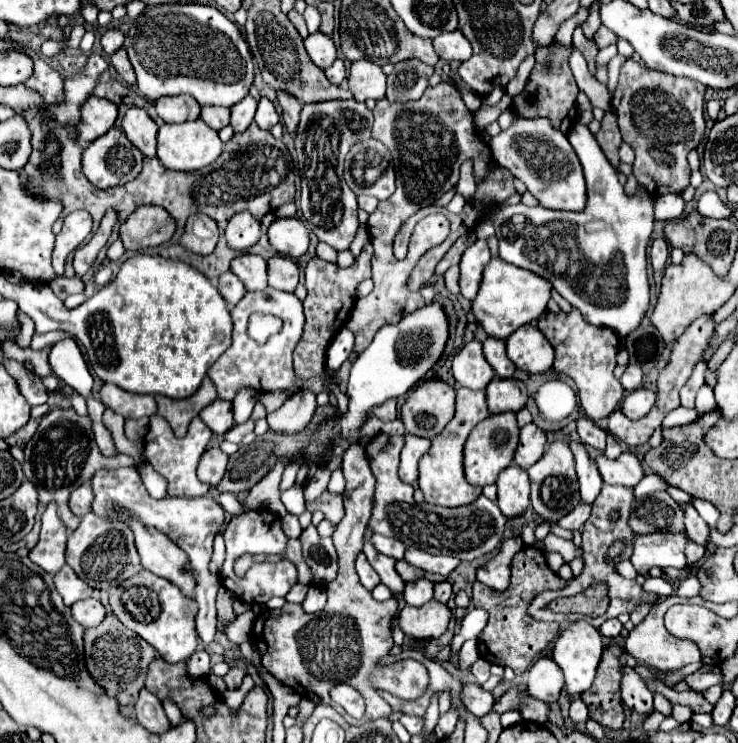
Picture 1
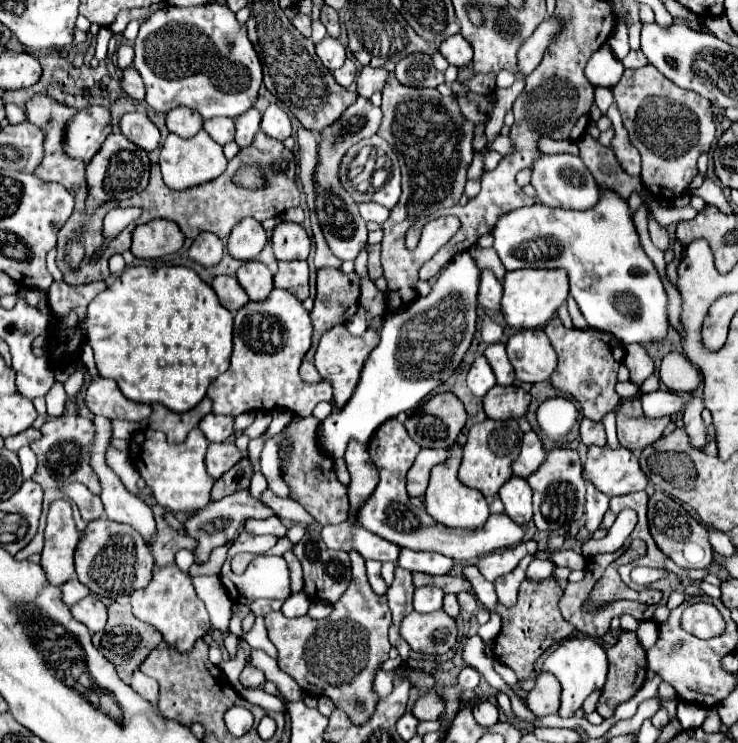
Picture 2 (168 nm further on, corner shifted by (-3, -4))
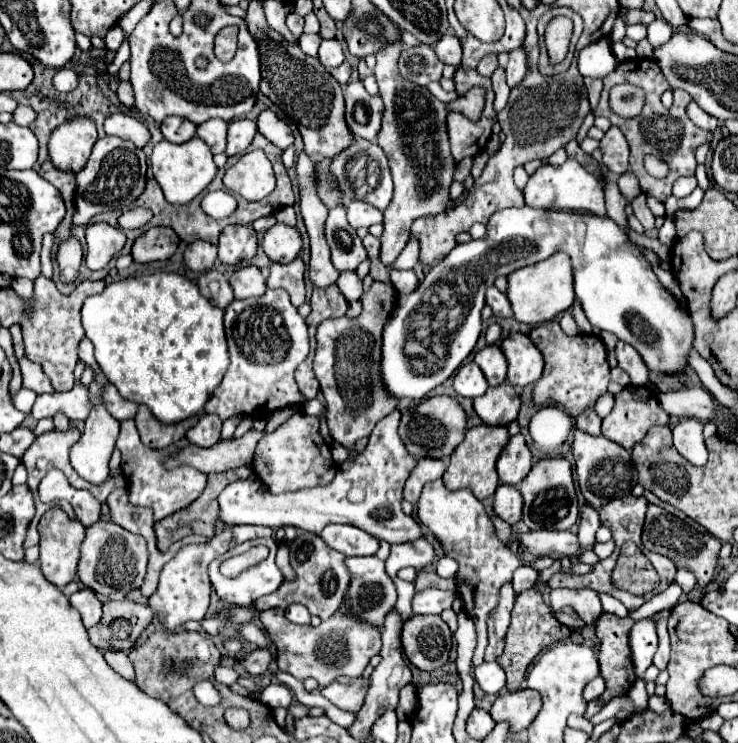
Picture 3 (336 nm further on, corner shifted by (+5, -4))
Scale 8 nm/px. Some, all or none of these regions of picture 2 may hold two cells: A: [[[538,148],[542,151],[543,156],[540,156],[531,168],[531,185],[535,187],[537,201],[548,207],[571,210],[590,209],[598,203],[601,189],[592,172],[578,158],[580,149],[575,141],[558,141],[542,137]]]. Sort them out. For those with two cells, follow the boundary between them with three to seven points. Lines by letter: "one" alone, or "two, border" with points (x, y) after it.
A: two, border (543, 154), (571, 153), (576, 155)

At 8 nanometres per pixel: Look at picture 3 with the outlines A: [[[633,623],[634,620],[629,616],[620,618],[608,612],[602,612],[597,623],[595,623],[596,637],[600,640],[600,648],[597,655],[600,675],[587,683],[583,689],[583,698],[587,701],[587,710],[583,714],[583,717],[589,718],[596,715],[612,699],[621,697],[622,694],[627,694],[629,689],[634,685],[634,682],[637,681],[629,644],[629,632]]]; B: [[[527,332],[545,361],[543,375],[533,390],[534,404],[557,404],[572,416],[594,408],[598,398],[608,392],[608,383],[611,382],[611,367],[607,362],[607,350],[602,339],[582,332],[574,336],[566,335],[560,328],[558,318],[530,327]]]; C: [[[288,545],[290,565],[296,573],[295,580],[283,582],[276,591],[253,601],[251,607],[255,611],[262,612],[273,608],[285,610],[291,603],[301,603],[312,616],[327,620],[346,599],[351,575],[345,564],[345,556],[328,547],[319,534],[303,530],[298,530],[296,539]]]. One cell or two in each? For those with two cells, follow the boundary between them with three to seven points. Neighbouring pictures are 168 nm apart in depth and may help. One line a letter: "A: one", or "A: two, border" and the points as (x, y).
A: two, border (600, 675), (604, 682), (604, 690), (587, 702)
B: one
C: one

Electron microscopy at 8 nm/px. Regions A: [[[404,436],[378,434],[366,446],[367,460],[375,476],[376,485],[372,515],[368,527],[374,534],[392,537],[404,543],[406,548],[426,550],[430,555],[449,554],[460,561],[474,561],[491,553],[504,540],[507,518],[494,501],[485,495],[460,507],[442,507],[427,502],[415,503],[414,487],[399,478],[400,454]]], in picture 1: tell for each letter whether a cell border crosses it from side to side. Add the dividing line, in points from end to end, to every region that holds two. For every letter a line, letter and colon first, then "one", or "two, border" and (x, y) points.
A: one

